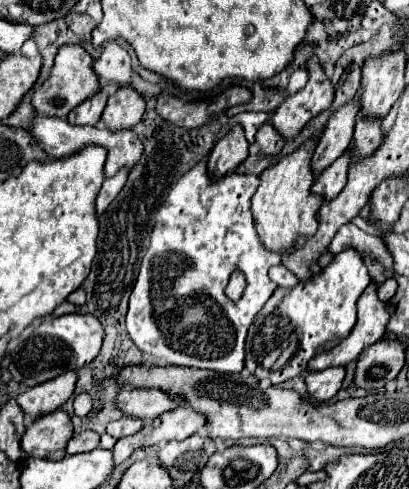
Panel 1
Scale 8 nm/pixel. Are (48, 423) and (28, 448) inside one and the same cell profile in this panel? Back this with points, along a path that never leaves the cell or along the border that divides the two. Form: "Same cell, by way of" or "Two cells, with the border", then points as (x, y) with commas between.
Same cell, by way of (40, 425)

